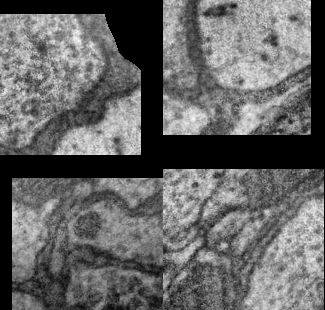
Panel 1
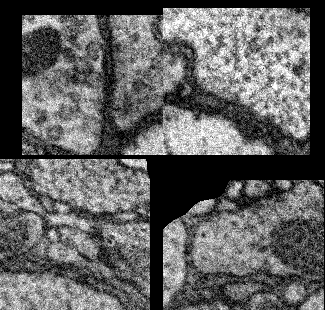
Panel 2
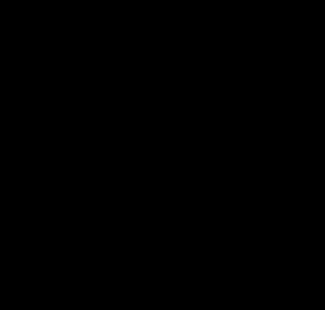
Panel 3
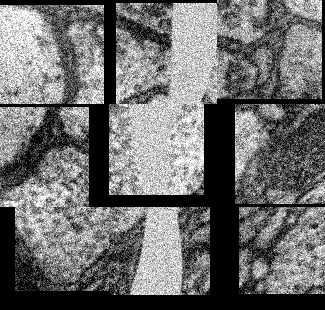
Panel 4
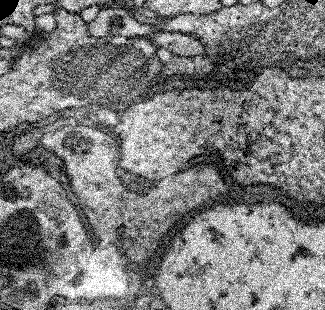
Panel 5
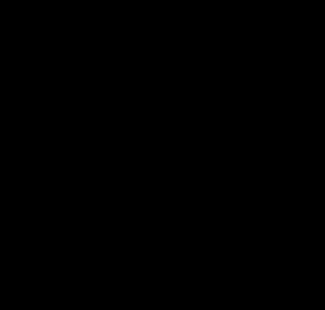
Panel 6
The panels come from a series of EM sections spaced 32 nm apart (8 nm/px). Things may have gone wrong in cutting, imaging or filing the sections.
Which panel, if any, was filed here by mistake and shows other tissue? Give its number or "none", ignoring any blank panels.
none

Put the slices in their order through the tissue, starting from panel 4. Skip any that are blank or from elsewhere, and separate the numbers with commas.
4, 2, 1, 5

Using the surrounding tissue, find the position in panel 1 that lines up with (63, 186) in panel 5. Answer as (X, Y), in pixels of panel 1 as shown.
(111, 265)

